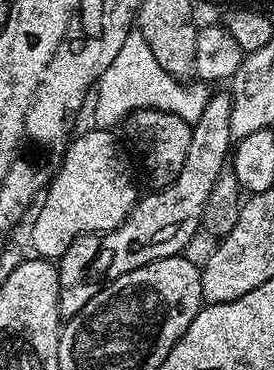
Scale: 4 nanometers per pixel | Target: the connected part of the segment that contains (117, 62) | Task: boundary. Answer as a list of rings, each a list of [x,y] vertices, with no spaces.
[[[133,29],[126,35],[125,42],[117,51],[117,56],[98,79],[87,104],[75,115],[74,132],[83,134],[94,130],[110,130],[118,122],[119,124],[124,122],[132,112],[143,111],[145,108],[172,112],[193,125],[200,119],[202,110],[205,109],[211,96],[210,88],[206,84],[194,84],[180,83],[165,72],[151,53],[142,33]]]

